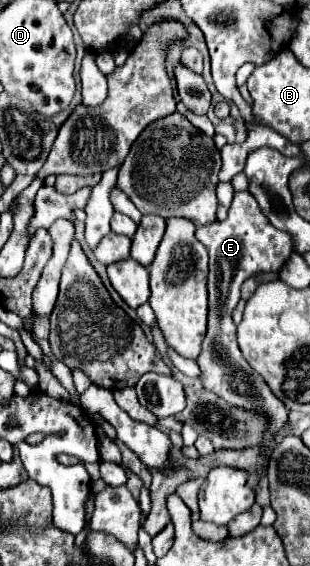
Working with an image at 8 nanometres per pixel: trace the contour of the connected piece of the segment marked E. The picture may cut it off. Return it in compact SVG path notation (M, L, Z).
M236 191L224 221L214 221L210 225L196 227L196 239L208 249L210 255L210 273L208 273L208 333L202 343L202 353L196 363L202 371L204 389L216 393L232 407L240 407L258 415L268 417L268 431L260 443L262 453L270 449L276 435L288 423L288 409L284 403L270 391L258 371L254 371L244 359L238 341L236 325L232 321L232 311L240 301L240 285L254 273L280 271L282 265L292 255L292 239L284 231L276 231L268 217L260 211L254 195L250 191Z

